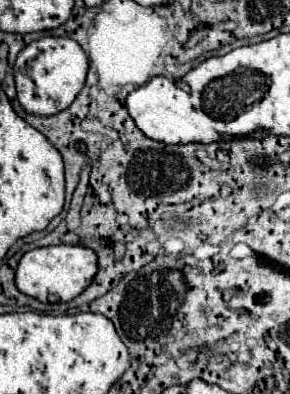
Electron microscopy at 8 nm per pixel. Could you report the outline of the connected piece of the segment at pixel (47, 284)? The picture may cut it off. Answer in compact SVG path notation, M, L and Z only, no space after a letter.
M50 245L24 253L16 269L16 287L42 303L50 299L72 301L92 283L96 271L98 257L94 249L88 249L84 245Z

